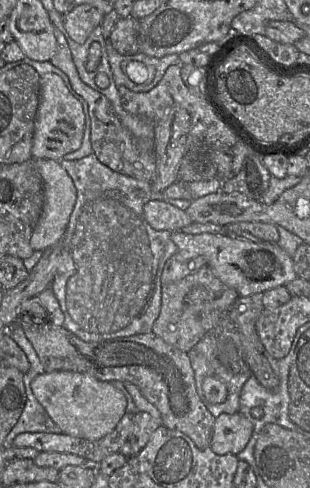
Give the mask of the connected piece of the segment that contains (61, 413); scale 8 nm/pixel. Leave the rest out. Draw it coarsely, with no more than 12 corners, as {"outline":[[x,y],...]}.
{"outline":[[73,371],[31,382],[62,433],[99,440],[126,413],[110,382]]}

